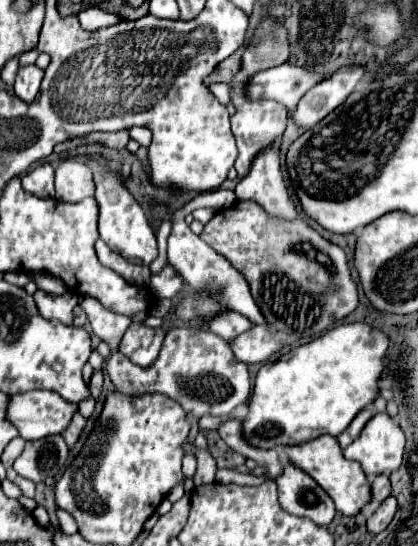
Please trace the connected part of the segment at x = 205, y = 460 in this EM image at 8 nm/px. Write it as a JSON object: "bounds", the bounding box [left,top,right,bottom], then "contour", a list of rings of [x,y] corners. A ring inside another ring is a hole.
{"bounds":[183,444,215,486],"contour":[[[183,444],[185,452],[193,452],[197,456],[197,472],[193,476],[193,482],[195,486],[201,486],[201,484],[209,484],[215,480],[215,460],[213,456],[207,452],[207,450],[195,450],[195,446],[191,444]]]}

